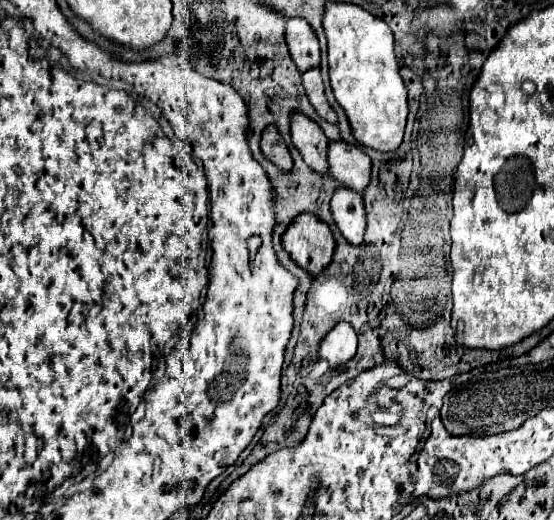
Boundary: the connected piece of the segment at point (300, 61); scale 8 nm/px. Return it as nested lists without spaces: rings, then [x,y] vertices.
[[[289,18],[285,28],[285,40],[289,46],[291,60],[299,72],[319,66],[319,40],[313,34],[313,28],[301,18]]]

